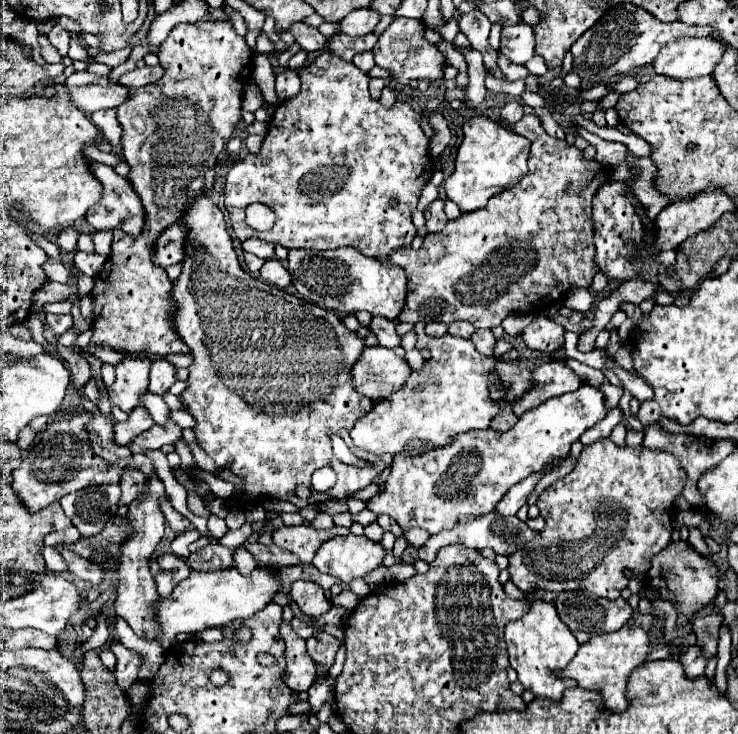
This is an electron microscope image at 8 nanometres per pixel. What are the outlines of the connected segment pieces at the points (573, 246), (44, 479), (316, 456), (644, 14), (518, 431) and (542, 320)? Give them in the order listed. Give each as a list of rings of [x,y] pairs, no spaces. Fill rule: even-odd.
[[[534,113],[524,115],[512,129],[532,143],[528,175],[512,189],[494,195],[484,209],[462,213],[458,219],[448,221],[442,231],[428,233],[418,251],[408,247],[392,253],[390,261],[404,267],[408,275],[408,303],[400,321],[440,321],[448,325],[454,321],[470,321],[474,327],[492,329],[500,325],[508,313],[522,311],[538,315],[548,305],[558,303],[568,289],[588,287],[592,283],[596,273],[592,267],[592,197],[608,181],[630,181],[636,175],[636,169],[624,161],[610,171],[600,171],[596,159],[584,159],[584,153],[578,147],[550,137]]]
[[[82,411],[78,415],[72,415],[68,419],[58,419],[50,423],[44,431],[38,433],[38,439],[28,453],[28,457],[22,461],[22,465],[14,471],[14,491],[20,495],[22,503],[30,511],[40,511],[48,507],[52,501],[62,499],[64,495],[84,489],[88,485],[100,485],[100,483],[120,483],[126,469],[138,469],[144,475],[152,475],[152,463],[148,457],[132,455],[128,459],[118,459],[116,463],[110,463],[94,453],[86,425],[92,421],[94,415],[90,411]]]
[[[208,197],[192,203],[182,221],[190,227],[190,235],[186,257],[182,261],[184,269],[180,279],[174,283],[172,297],[178,301],[178,313],[174,315],[178,327],[176,331],[184,343],[188,343],[194,363],[190,365],[190,385],[180,399],[196,419],[194,433],[200,447],[216,461],[218,467],[226,467],[240,477],[240,485],[234,489],[234,505],[238,509],[248,509],[254,503],[280,499],[302,509],[310,503],[348,499],[358,489],[364,489],[380,471],[356,469],[340,463],[332,455],[328,441],[328,437],[336,433],[344,437],[350,449],[358,451],[348,431],[354,427],[360,415],[372,411],[374,407],[368,397],[362,397],[354,389],[350,373],[366,349],[364,339],[356,331],[350,331],[334,311],[326,311],[242,271],[226,229],[224,215]],[[324,465],[332,467],[338,475],[336,485],[326,493],[312,489],[308,499],[298,499],[296,487],[312,487],[312,473]]]
[[[618,3],[610,7],[602,15],[602,19],[598,19],[598,23],[594,23],[594,27],[588,29],[572,45],[570,49],[574,57],[572,71],[578,73],[584,83],[598,83],[612,75],[626,75],[634,67],[652,63],[660,53],[660,49],[672,39],[704,37],[704,35],[712,35],[712,31],[714,31],[712,27],[688,27],[682,21],[664,23],[634,3]]]
[[[584,383],[578,391],[548,399],[540,407],[526,411],[516,425],[504,433],[494,429],[466,431],[444,447],[430,447],[426,441],[412,439],[408,447],[420,447],[422,455],[396,455],[384,493],[372,497],[368,509],[376,515],[390,515],[404,531],[424,527],[434,535],[452,529],[460,515],[484,515],[492,511],[512,485],[540,471],[548,461],[568,455],[570,445],[586,429],[604,419],[606,413],[604,393]]]
[[[538,315],[522,331],[522,339],[524,339],[528,349],[554,353],[554,351],[564,347],[564,327],[548,317],[544,317],[544,315]]]

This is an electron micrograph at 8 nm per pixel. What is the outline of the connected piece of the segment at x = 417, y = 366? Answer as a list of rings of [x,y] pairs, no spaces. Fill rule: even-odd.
[[[413,348],[406,352],[405,359],[409,363],[410,367],[415,370],[421,370],[425,359],[422,357],[420,351]]]

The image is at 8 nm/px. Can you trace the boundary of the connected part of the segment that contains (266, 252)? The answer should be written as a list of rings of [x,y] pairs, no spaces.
[[[250,237],[242,243],[242,249],[246,253],[254,253],[256,257],[262,257],[262,259],[274,259],[274,245],[262,241],[262,239],[256,239],[256,237]]]

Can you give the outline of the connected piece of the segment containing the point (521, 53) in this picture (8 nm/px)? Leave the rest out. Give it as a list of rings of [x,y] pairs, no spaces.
[[[526,23],[502,27],[500,53],[504,53],[512,63],[524,65],[534,57],[534,31]]]

